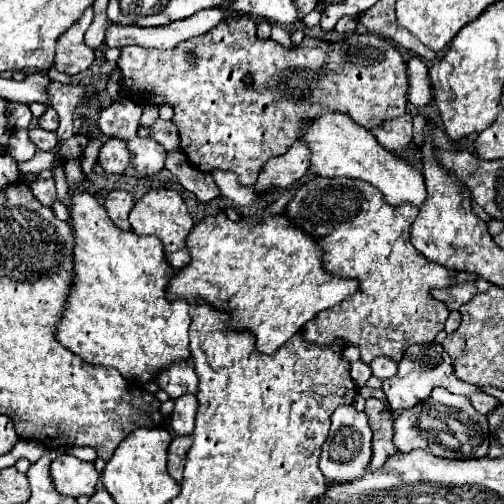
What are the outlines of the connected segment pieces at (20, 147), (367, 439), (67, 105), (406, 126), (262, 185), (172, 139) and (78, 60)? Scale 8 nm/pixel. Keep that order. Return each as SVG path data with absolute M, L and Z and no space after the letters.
M16 129L8 141L8 155L12 155L18 163L32 159L36 153L36 147L30 143L28 129Z
M354 405L338 407L332 413L330 435L320 455L320 469L326 481L354 481L356 477L360 477L360 473L364 473L366 465L370 463L370 457L372 457L372 431L366 413L356 411Z
M52 81L48 85L48 95L52 101L52 107L56 109L58 117L60 117L60 127L58 127L58 137L60 139L70 139L74 137L72 131L72 113L76 109L76 105L80 103L88 103L92 97L92 89L84 89L80 85L62 85L58 81Z
M402 115L390 121L384 121L382 125L376 125L370 129L372 135L378 139L382 147L396 155L406 155L408 147L412 147L412 117Z
M296 141L284 155L270 157L262 171L260 179L254 185L258 193L268 193L274 189L286 189L298 181L310 169L310 149L304 141Z
M156 119L150 127L150 137L154 141L158 141L166 151L174 151L180 149L180 137L178 137L178 129L172 121L162 121Z
M92 7L58 39L54 67L60 73L76 75L94 63L94 51L84 43L84 33L92 23Z

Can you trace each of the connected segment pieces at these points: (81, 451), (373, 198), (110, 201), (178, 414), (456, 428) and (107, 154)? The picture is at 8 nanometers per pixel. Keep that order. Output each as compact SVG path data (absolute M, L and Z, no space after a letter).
M68 447L66 453L78 457L78 459L84 459L84 461L94 461L96 459L96 451L92 447Z
M314 177L296 191L284 215L318 241L326 273L358 281L354 295L318 313L302 327L304 341L320 347L342 341L358 347L364 363L376 357L390 357L398 363L408 345L432 343L444 329L448 309L430 291L452 285L450 275L456 271L428 261L412 247L410 225L418 215L416 207L408 203L392 207L376 187L360 179Z
M110 191L108 197L104 199L104 207L110 215L110 219L120 227L120 229L130 229L128 215L134 207L134 197L128 191Z
M186 393L184 397L178 397L178 399L174 401L174 411L172 411L172 415L170 415L174 435L190 435L190 433L192 433L196 409L198 409L196 395Z
M434 389L430 397L394 419L394 445L400 453L416 447L446 459L472 459L488 455L488 421L468 405L468 397L452 395L446 389Z
M112 137L106 139L98 153L98 163L108 173L124 173L124 169L130 163L130 153L128 153L128 147L124 145L124 141L116 141Z

